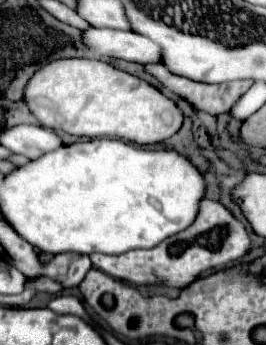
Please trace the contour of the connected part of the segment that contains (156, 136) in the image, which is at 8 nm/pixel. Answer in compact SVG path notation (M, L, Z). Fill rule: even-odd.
M56 59L46 63L26 83L24 103L42 127L62 129L78 137L114 137L136 145L154 145L172 137L182 125L180 109L150 83L94 59Z

